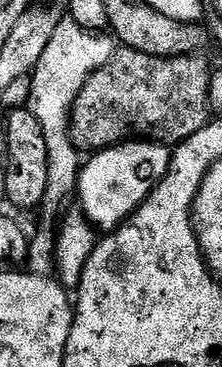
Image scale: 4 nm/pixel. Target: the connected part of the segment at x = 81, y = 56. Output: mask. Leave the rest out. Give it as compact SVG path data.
M63 18L57 24L43 58L39 58L37 68L29 82L29 103L27 107L35 114L39 126L43 126L43 138L47 138L47 190L40 201L39 214L53 228L41 228L32 233L29 241L28 271L34 276L53 276L55 272L55 253L57 250L56 226L66 215L65 207L69 199L74 199L77 190L77 178L81 175L82 153L73 144L69 133L69 116L73 112L75 98L83 90L85 83L112 58L115 40L112 35L88 32L71 18Z

